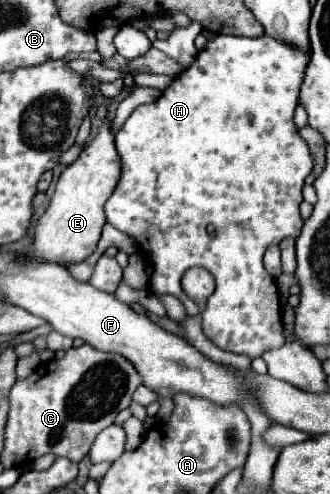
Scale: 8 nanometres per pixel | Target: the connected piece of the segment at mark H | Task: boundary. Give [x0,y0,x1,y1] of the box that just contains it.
[105,34,313,358]

